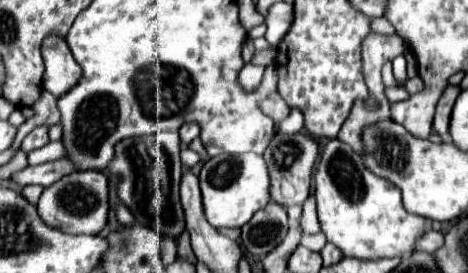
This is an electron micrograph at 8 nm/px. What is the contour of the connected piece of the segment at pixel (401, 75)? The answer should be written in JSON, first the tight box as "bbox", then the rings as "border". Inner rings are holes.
{"bbox":[392,56,408,86],"border":[[[396,56],[396,58],[392,60],[392,64],[394,64],[394,80],[396,80],[398,86],[402,86],[402,84],[408,80],[408,76],[406,76],[406,60],[404,60],[404,56]]]}

